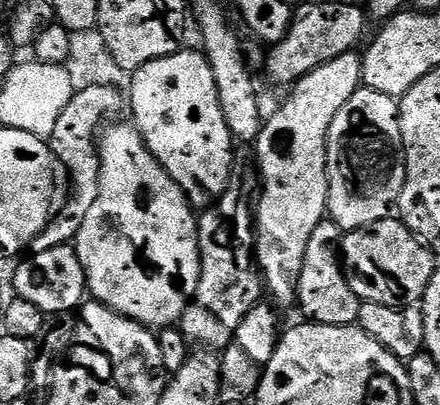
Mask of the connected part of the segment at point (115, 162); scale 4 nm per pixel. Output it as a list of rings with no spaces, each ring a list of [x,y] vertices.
[[[107,124],[101,130],[97,147],[101,161],[98,197],[92,203],[87,219],[73,242],[80,267],[84,267],[89,296],[151,331],[177,326],[194,298],[202,266],[198,246],[198,217],[190,210],[191,198],[172,179],[172,175],[168,175],[152,151],[148,151],[144,139],[133,124]]]

